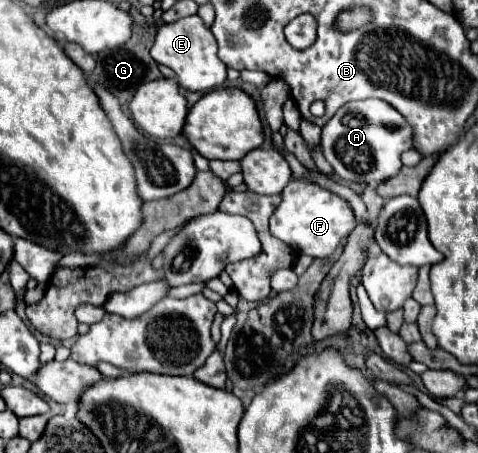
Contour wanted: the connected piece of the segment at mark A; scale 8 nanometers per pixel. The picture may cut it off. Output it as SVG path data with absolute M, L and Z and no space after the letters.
M368 98L348 102L348 106L342 106L330 118L322 128L322 148L326 160L342 180L354 184L380 184L400 172L400 156L412 148L412 134L412 126L394 110L394 106L378 98Z

